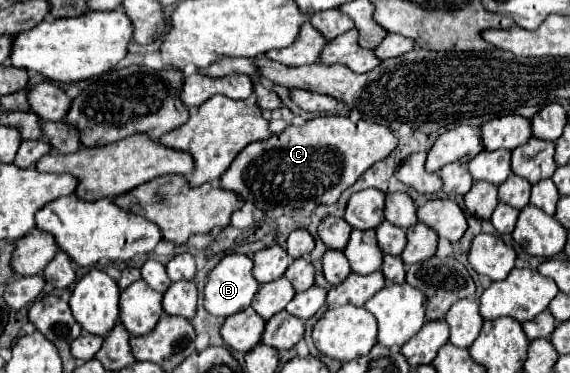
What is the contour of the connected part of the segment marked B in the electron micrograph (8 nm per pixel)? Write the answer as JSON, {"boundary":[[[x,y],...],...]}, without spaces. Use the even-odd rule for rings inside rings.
{"boundary":[[[240,253],[226,255],[208,275],[204,287],[204,309],[212,313],[238,313],[246,309],[258,291],[252,277],[252,259]]]}

